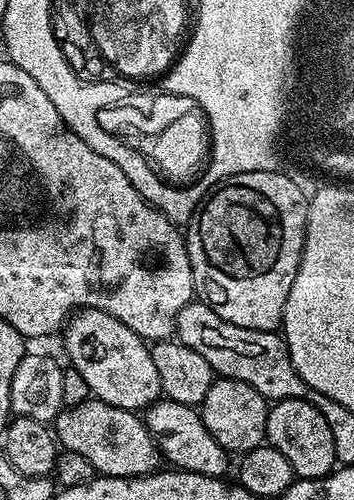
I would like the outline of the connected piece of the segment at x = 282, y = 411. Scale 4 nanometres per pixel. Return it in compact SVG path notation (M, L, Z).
M280 398L266 412L266 442L274 446L292 464L298 478L322 478L335 469L338 457L328 420L309 398Z

